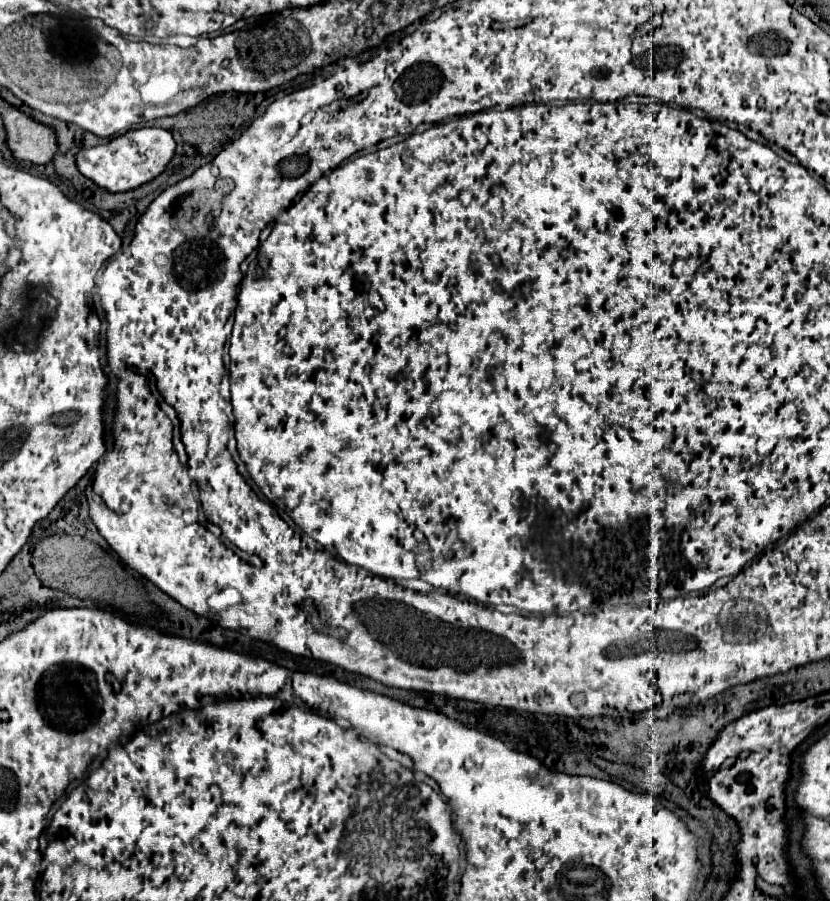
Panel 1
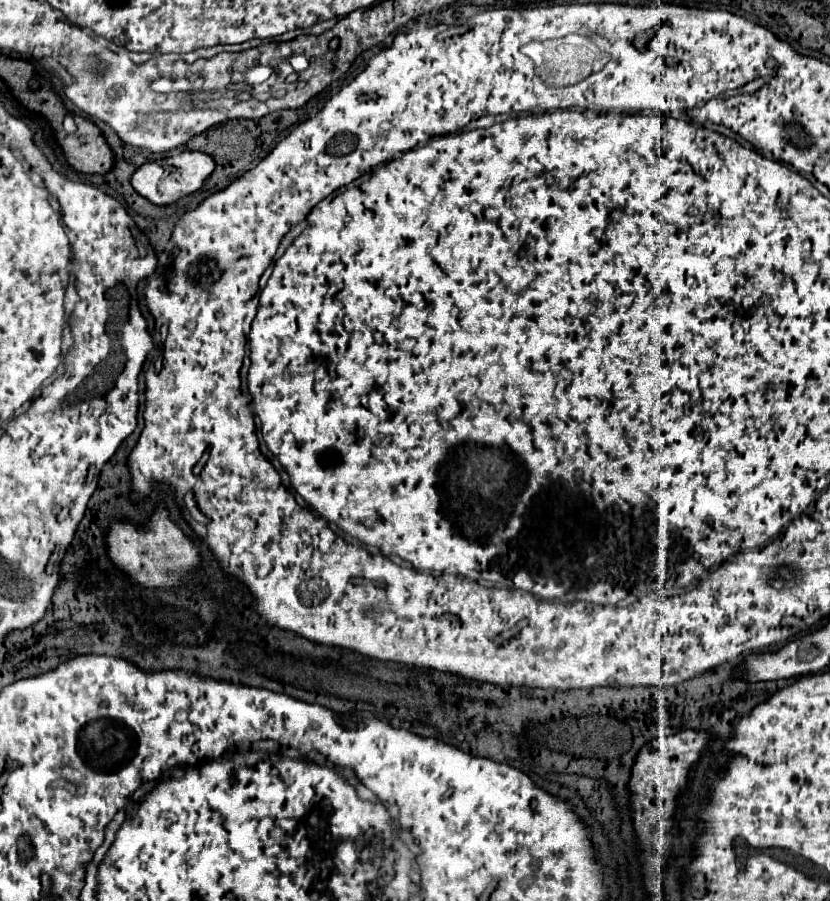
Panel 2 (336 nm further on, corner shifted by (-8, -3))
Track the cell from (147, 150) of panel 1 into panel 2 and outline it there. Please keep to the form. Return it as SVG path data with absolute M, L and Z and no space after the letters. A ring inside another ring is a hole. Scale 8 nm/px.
M184 151L154 163L146 163L142 165L134 175L132 175L132 187L146 197L148 201L152 201L154 205L172 205L176 201L180 201L182 197L198 191L204 181L212 175L216 163L210 155L200 153L200 151Z

